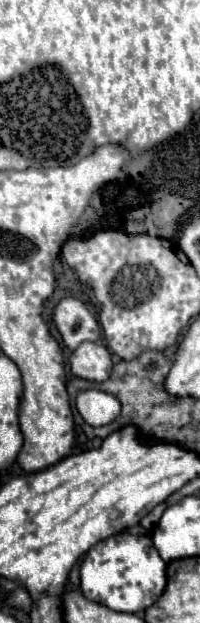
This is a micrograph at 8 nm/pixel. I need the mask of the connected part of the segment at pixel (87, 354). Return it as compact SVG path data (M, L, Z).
M83 342L69 356L69 366L71 366L71 372L79 378L93 380L93 382L103 382L111 374L113 360L111 360L109 350L103 344Z

